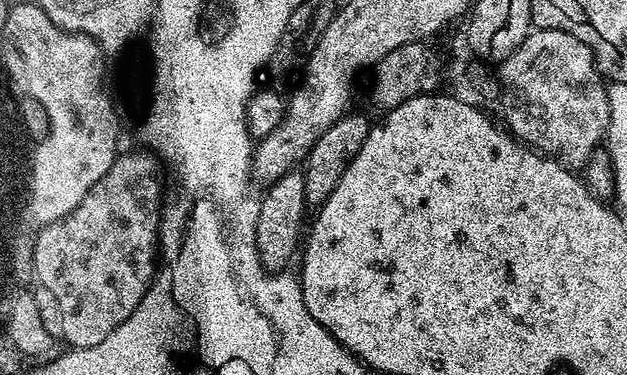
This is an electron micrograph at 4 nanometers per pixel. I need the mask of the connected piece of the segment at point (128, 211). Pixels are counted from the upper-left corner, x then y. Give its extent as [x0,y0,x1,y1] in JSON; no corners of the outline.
[32,151,163,348]

